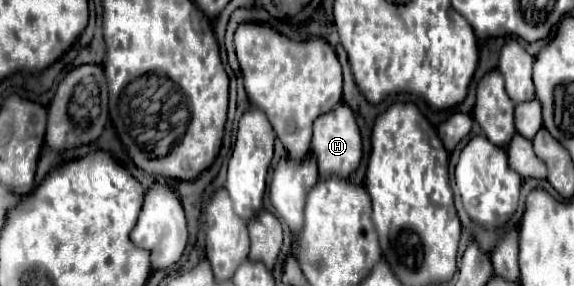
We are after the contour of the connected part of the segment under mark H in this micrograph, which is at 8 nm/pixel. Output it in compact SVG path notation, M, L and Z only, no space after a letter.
M341 102L331 112L319 116L313 122L313 140L311 140L311 152L317 156L319 164L319 176L329 178L329 174L337 174L341 178L349 178L349 174L359 166L361 162L361 134L355 120L353 110Z

